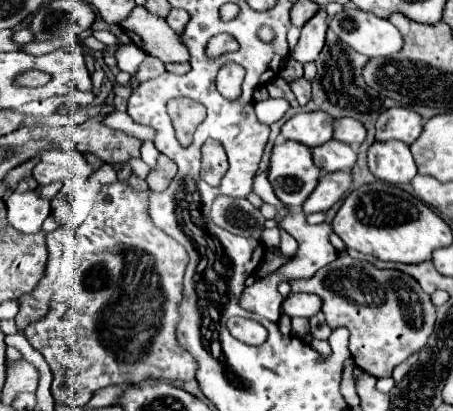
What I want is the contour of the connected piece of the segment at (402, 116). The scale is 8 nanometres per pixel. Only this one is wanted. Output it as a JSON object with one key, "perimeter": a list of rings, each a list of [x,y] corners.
{"perimeter":[[[392,107],[380,113],[376,121],[376,141],[398,139],[404,143],[414,143],[422,131],[422,117],[408,107]]]}

